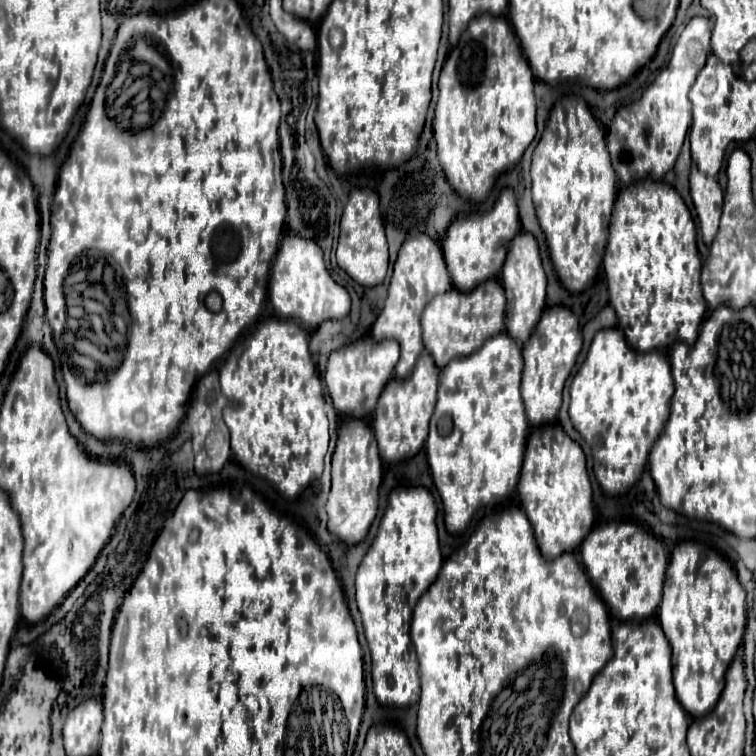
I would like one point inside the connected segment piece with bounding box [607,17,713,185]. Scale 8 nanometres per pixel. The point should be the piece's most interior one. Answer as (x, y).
(644, 138)

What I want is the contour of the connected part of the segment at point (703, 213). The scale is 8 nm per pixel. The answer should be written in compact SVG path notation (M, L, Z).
M691 165L689 191L691 191L691 199L695 205L697 217L699 217L703 239L709 245L719 229L719 213L723 207L723 189L717 179L709 179L707 175L701 175L701 171L697 171L697 167Z

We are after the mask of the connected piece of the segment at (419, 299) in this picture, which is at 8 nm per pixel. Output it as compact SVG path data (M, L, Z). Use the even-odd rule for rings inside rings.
M417 233L417 235L409 237L397 253L397 261L393 267L385 307L381 309L381 313L373 325L373 331L371 331L377 341L385 339L385 337L393 337L399 341L401 359L395 365L395 377L397 379L409 377L409 373L415 367L419 353L423 351L421 323L419 323L423 307L427 305L427 301L435 293L445 293L449 287L451 287L451 277L447 273L447 267L445 267L443 255L441 255L441 245L433 239L429 239L429 235L425 235L425 233Z

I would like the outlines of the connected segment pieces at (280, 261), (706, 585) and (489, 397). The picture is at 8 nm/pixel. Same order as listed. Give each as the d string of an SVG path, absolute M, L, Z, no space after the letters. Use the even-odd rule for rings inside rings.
M287 233L279 245L279 251L273 259L271 279L269 279L269 299L273 311L279 317L295 317L307 329L319 327L327 319L341 319L349 313L351 301L349 293L333 281L329 275L323 251L311 239L301 239L299 235Z
M683 541L673 549L671 563L667 567L663 601L657 611L659 625L673 649L673 683L677 699L683 709L693 717L703 717L717 705L717 699L725 685L725 669L733 661L745 631L745 591L731 569L731 563L715 549L697 545L693 541Z
M507 333L493 335L493 339L487 339L485 345L473 355L453 359L453 363L441 369L439 399L435 413L431 417L431 429L425 447L435 487L443 499L443 517L449 533L461 533L479 505L499 501L509 493L513 493L517 487L517 479L523 465L525 441L529 435L529 423L519 393L521 371L523 371L521 347L517 347ZM443 421L451 421L449 431L441 431Z

